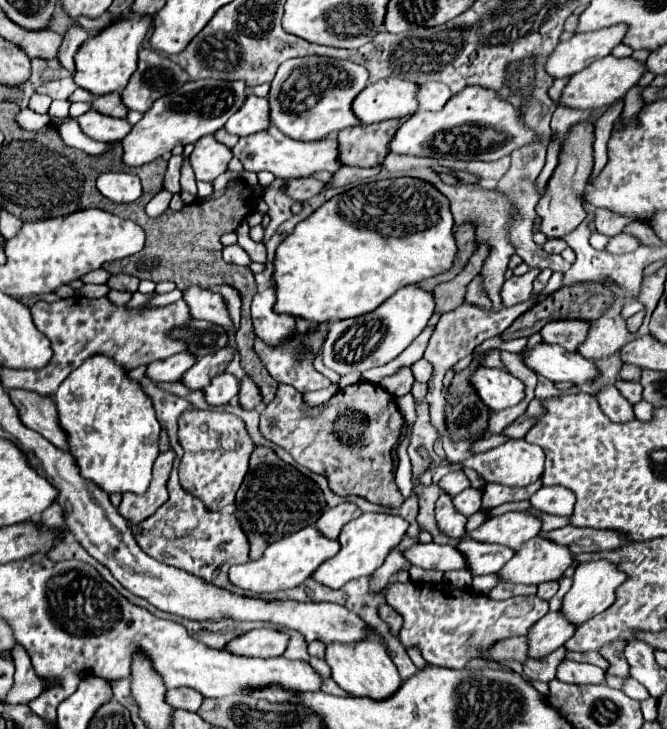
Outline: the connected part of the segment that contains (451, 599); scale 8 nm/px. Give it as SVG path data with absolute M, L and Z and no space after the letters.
M393 582L387 590L387 604L393 606L403 616L403 628L401 628L401 642L405 648L419 646L423 658L427 664L443 666L443 668L455 668L461 670L471 658L485 658L483 650L491 646L497 640L509 638L509 636L521 636L527 634L529 628L539 622L549 612L549 602L539 596L513 596L507 600L491 600L489 596L467 592L453 588L447 582L441 584L421 584L421 582Z

